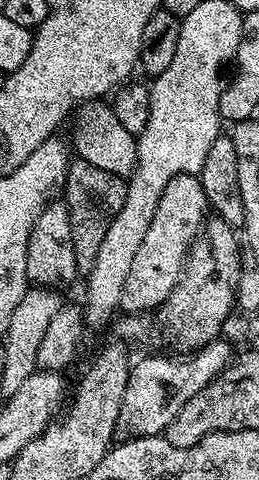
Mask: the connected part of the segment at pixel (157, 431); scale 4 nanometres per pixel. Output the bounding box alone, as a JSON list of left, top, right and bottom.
[114,338,232,441]

